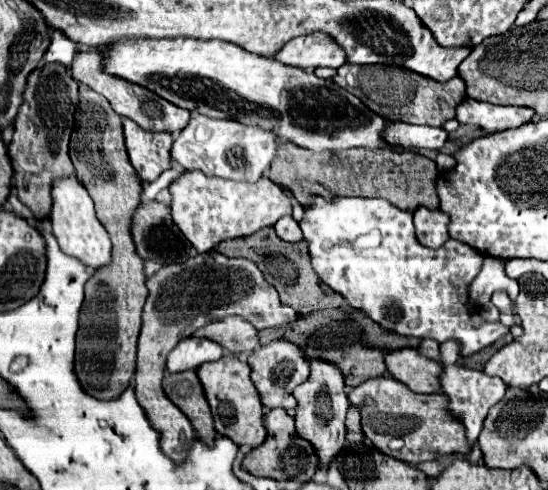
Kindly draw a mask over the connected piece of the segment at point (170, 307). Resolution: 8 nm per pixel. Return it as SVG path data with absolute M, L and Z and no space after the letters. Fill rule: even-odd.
M202 253L182 265L164 265L158 273L146 279L146 287L148 299L142 311L142 329L138 337L138 371L134 393L150 425L160 433L162 453L180 465L188 455L196 433L188 417L162 391L166 355L170 349L180 339L190 337L192 331L228 315L238 315L256 329L266 329L294 321L296 311L280 303L276 289L264 281L264 275L252 261L230 259L220 253Z

